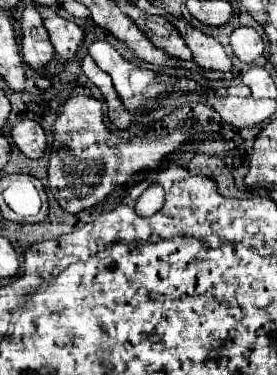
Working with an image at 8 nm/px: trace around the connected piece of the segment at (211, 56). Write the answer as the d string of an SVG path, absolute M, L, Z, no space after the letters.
M170 16L170 22L178 28L180 36L184 38L186 46L192 50L192 60L204 68L204 70L218 70L218 72L228 72L232 68L232 60L226 54L224 46L216 42L214 38L202 34L200 30L192 28L186 20Z

